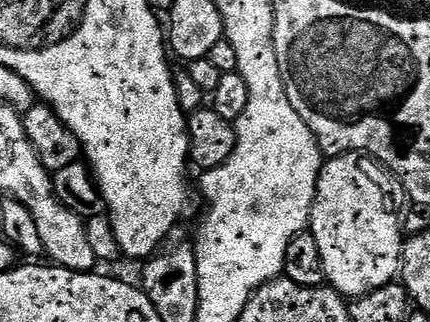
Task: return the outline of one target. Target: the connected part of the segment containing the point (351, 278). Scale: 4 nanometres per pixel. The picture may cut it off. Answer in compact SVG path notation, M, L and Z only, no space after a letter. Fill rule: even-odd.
M345 153L331 156L320 168L316 196L312 206L310 230L314 241L318 241L318 253L322 253L324 278L327 286L347 297L357 299L379 287L385 287L400 274L400 258L406 238L402 230L401 216L396 216L396 203L388 199L388 191L397 190L398 184L385 168L371 155Z

